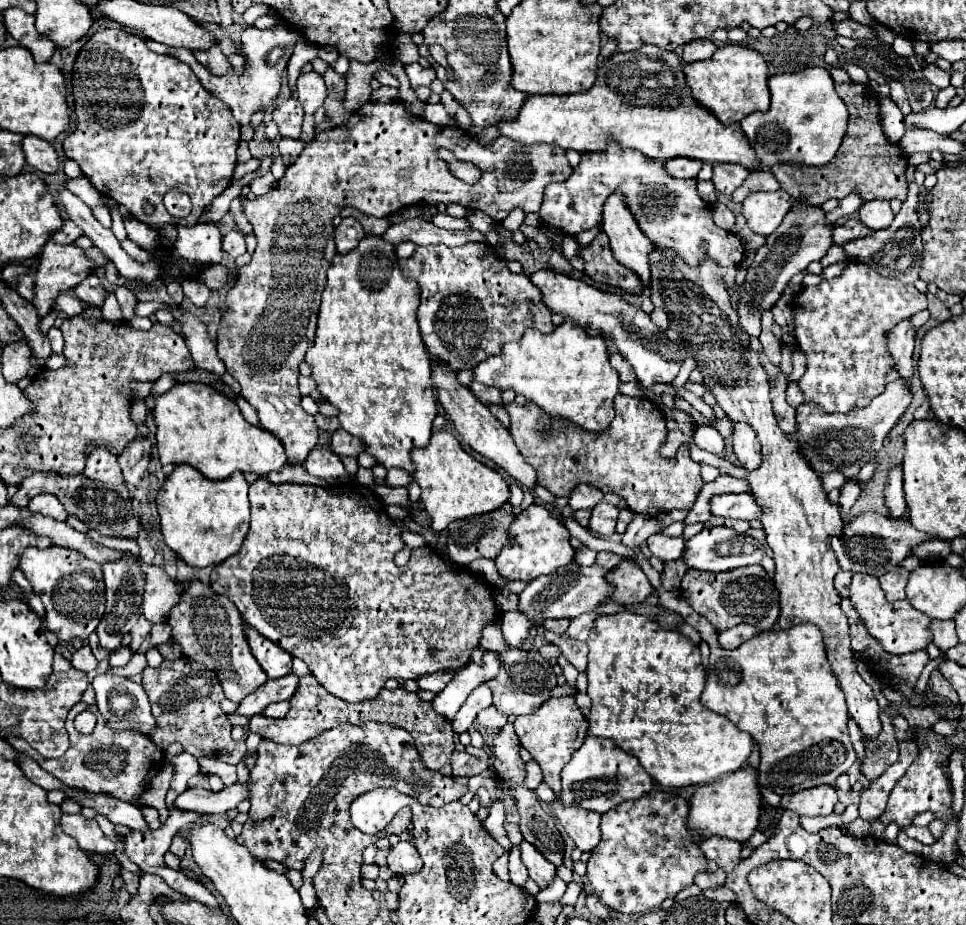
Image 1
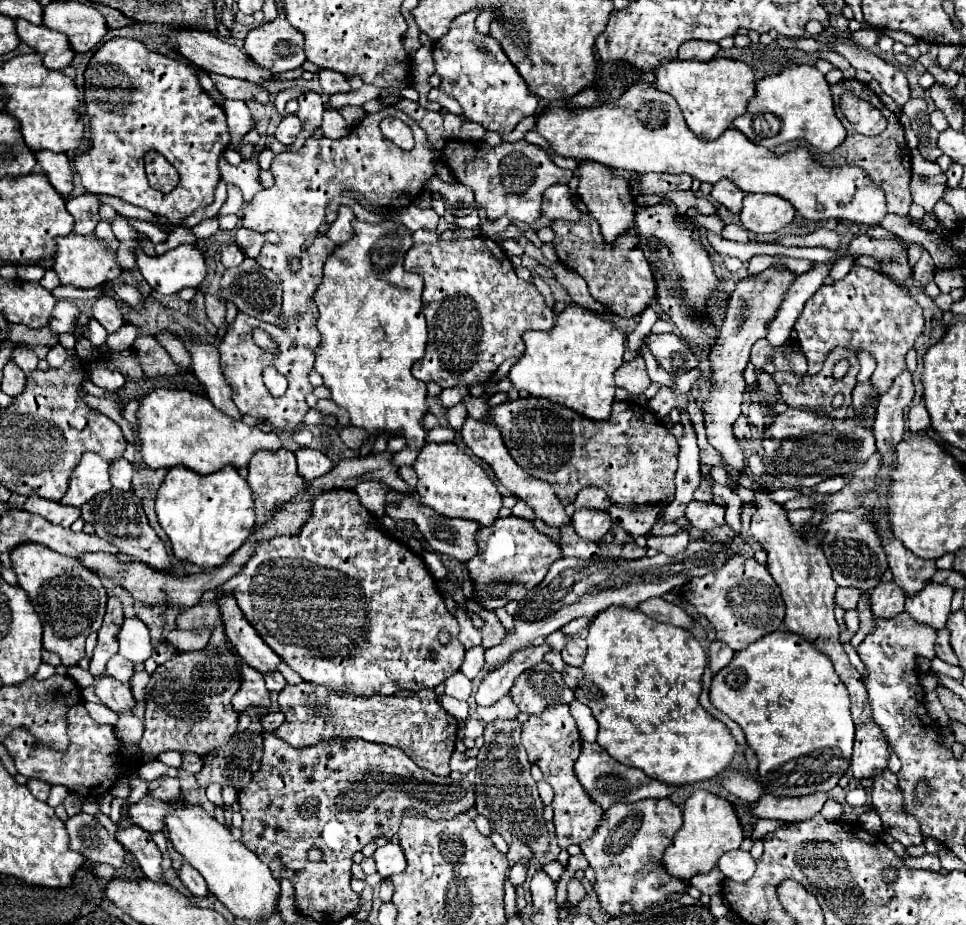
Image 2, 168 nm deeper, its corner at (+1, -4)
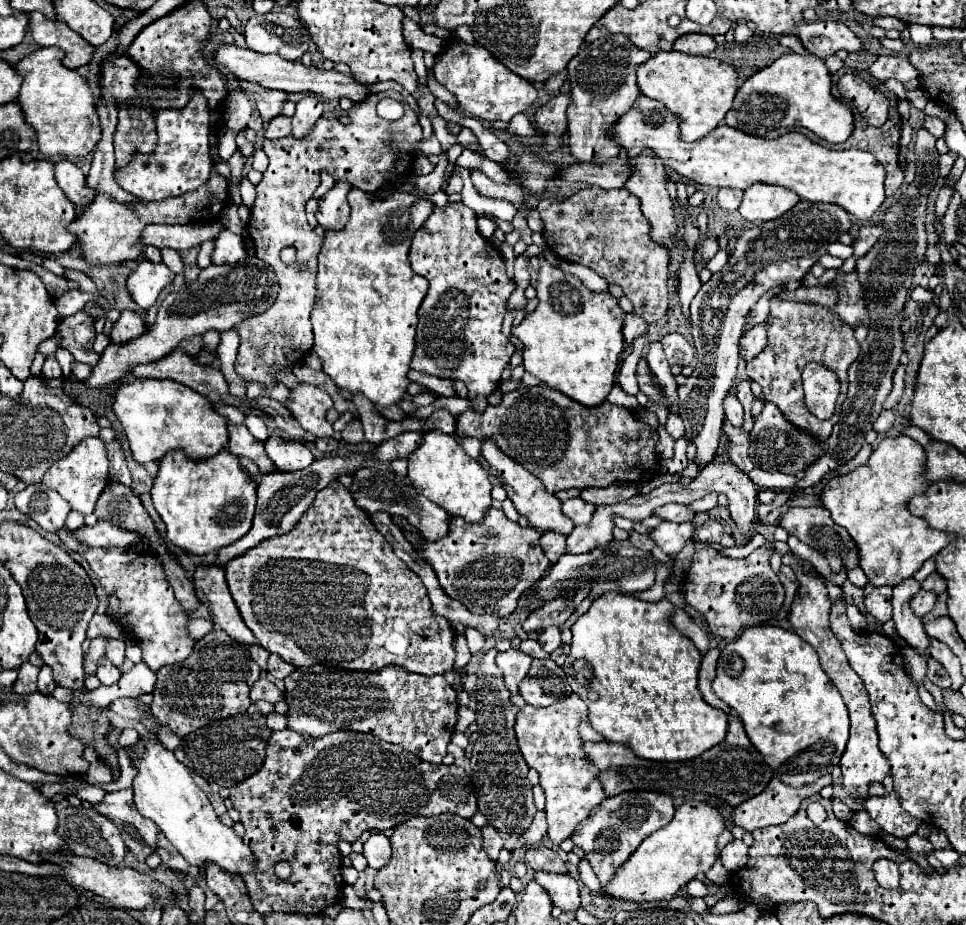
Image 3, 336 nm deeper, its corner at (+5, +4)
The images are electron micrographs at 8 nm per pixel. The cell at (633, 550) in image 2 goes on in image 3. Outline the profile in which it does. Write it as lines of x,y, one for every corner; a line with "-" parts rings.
630,532
630,544
644,550
644,552
652,552
652,548
656,546
654,540
648,536
648,534
638,534
638,532

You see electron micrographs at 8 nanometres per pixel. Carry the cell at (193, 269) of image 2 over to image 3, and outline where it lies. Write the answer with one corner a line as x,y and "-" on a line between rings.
142,260
138,268
126,278
126,290
142,310
148,310
158,300
162,288
172,282
172,278
174,272
168,270
162,262
152,264
148,260

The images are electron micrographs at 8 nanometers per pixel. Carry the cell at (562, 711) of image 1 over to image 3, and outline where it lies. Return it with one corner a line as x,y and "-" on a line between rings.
576,694
546,708
524,704
516,716
514,732
520,752
526,764
540,774
540,786
546,794
548,838
554,842
554,846
560,846
562,840
570,838
576,824
588,818
592,808
606,798
602,782
598,780
598,768
588,762
588,756
582,750
584,740
580,738
578,728
586,720
588,708

